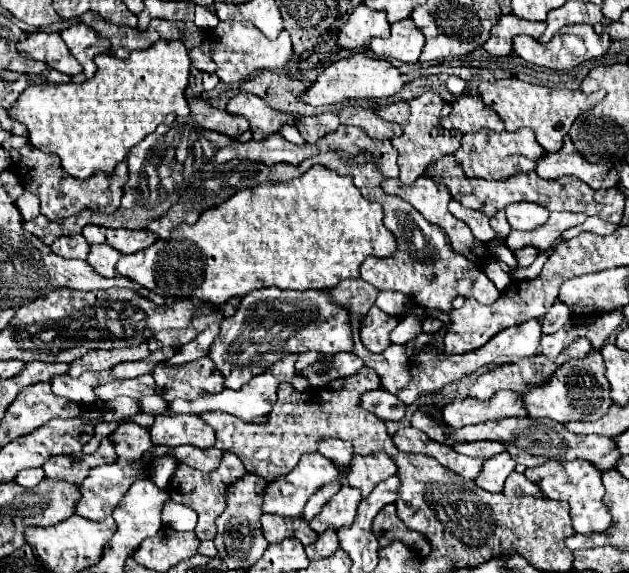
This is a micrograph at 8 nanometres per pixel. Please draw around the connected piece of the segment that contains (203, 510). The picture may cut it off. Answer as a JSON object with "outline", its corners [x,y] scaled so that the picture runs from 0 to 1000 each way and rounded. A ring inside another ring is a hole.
{"outline":[[[359,789],[359,796],[353,796],[350,803],[350,813],[340,820],[340,824],[315,824],[296,810],[283,810],[280,813],[280,824],[267,845],[267,859],[270,859],[270,869],[283,880],[293,880],[293,883],[302,883],[312,897],[315,897],[315,914],[308,925],[316,942],[340,941],[343,934],[343,918],[340,918],[340,904],[356,890],[356,859],[359,859],[359,848],[372,838],[378,838],[382,831],[388,827],[388,813],[382,806],[382,799],[369,789]]]}

